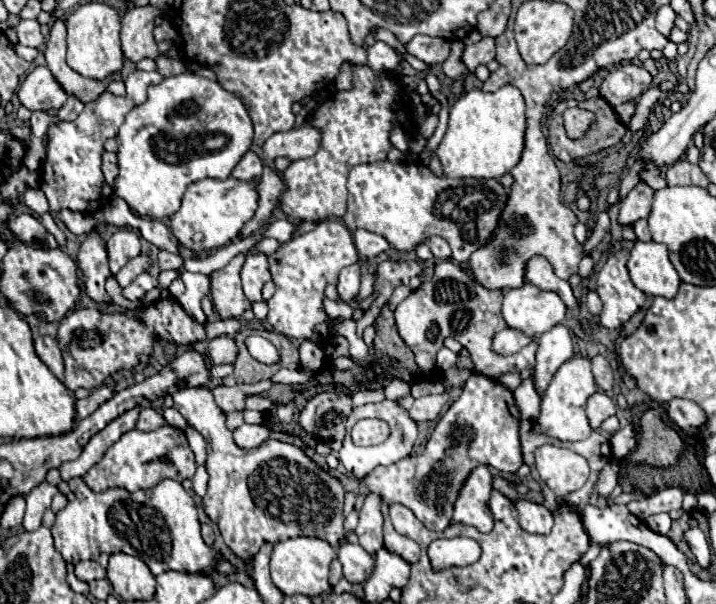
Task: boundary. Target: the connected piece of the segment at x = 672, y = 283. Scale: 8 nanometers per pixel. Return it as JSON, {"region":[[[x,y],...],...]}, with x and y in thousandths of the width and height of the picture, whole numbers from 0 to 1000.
{"region":[[[888,399],[880,416],[877,449],[883,469],[902,488],[939,495],[947,482],[950,459],[933,429],[933,409],[916,399]]]}

